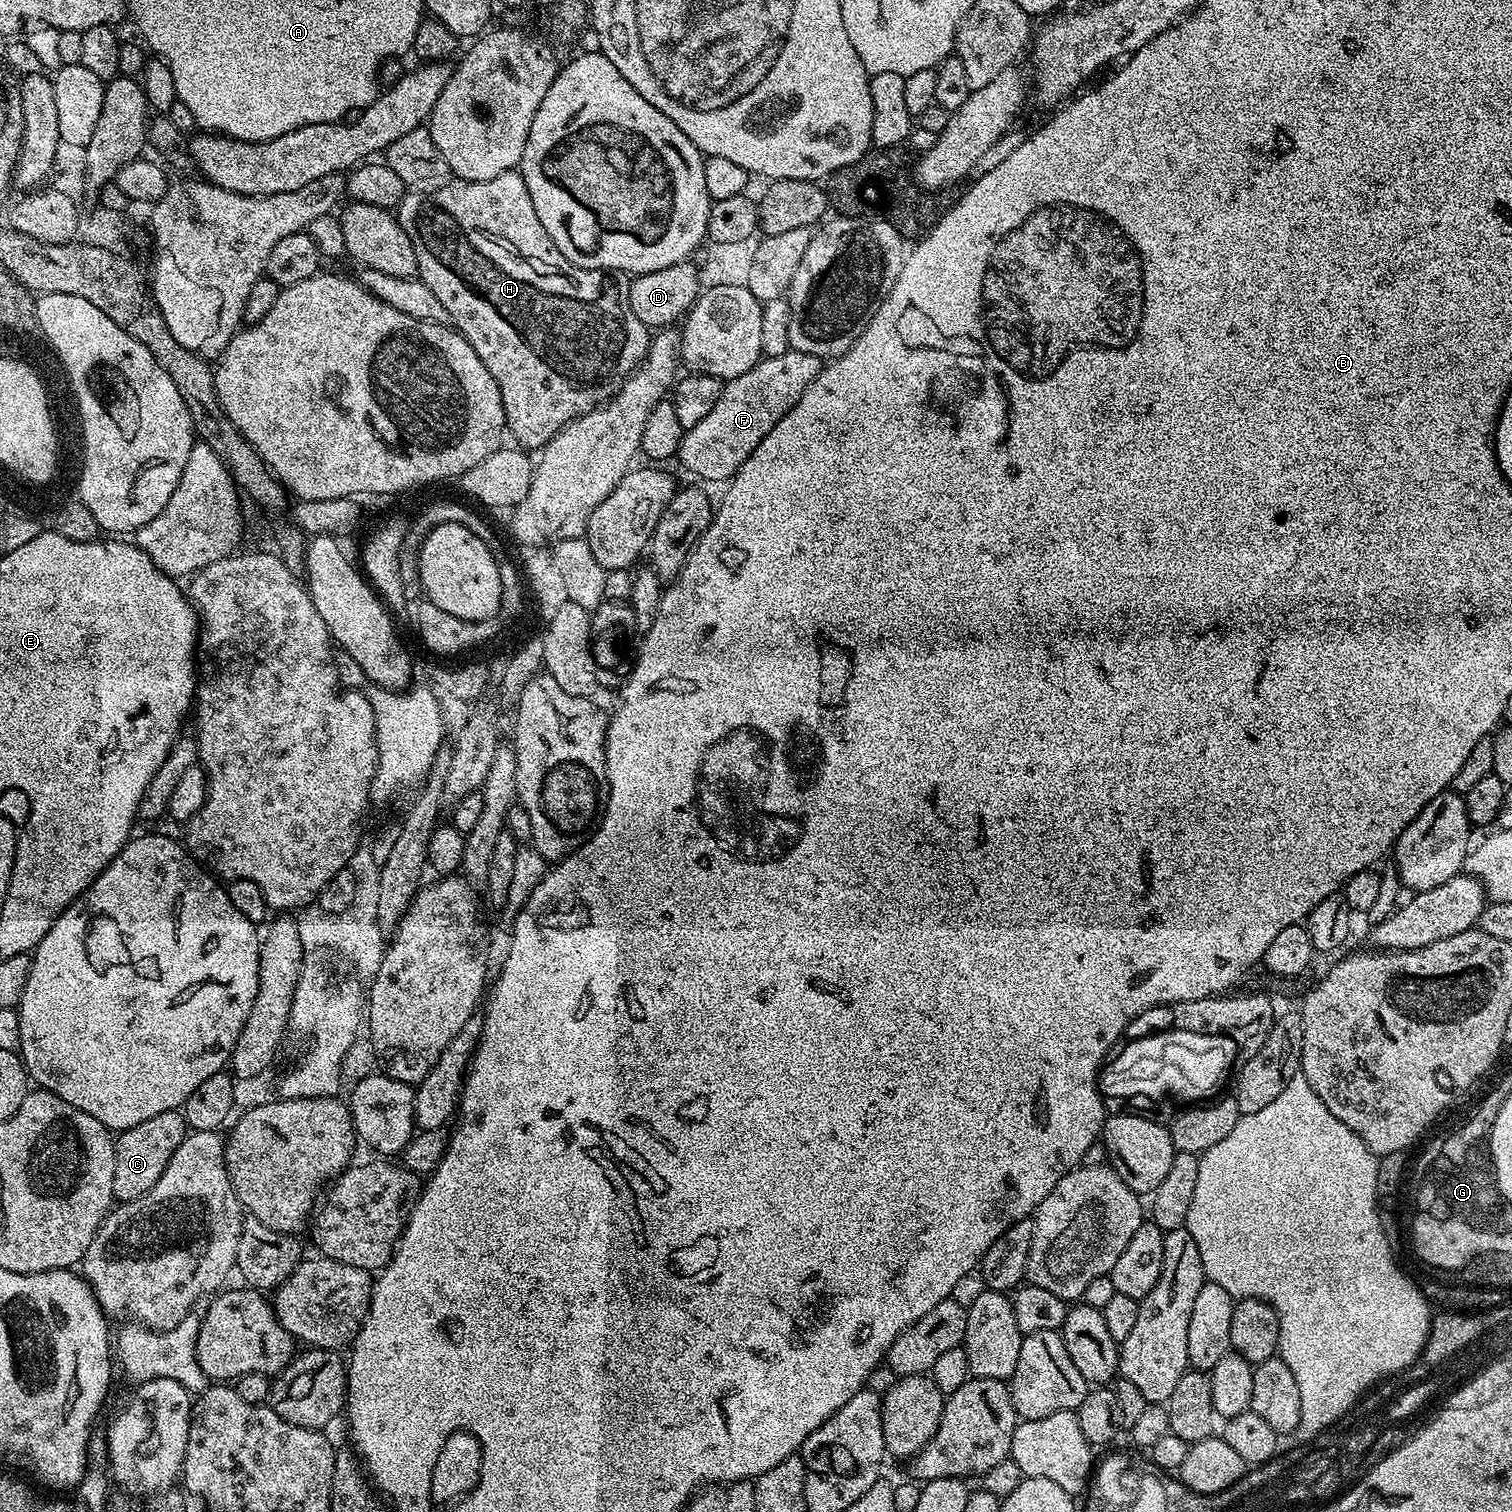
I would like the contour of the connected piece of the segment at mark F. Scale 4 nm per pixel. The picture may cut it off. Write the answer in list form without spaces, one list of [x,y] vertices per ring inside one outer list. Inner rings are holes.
[[[792,349],[786,354],[762,358],[746,374],[727,381],[718,402],[714,404],[714,409],[696,426],[685,431],[676,455],[677,461],[680,460],[692,473],[712,482],[723,483],[732,479],[766,434],[800,401],[802,394],[823,368],[824,362],[821,357]]]

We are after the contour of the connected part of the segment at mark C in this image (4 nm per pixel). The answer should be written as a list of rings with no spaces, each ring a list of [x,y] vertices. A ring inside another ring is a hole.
[[[180,1110],[154,1114],[154,1118],[146,1118],[146,1122],[138,1122],[138,1126],[123,1129],[115,1137],[113,1201],[127,1202],[142,1198],[142,1194],[146,1194],[150,1186],[154,1186],[154,1182],[162,1178],[162,1170],[166,1170],[174,1150],[182,1146],[189,1131],[183,1111]]]

